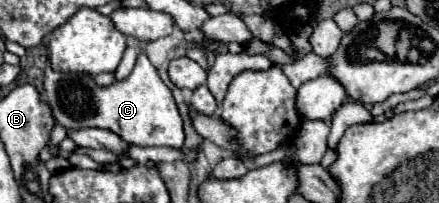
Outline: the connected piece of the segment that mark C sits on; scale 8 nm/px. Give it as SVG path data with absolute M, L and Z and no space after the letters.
M139 54L133 72L109 86L99 86L91 74L57 72L51 66L45 68L43 100L49 104L57 124L67 130L81 128L105 128L121 136L127 144L135 146L173 146L181 148L183 120L177 112L171 90L161 82L155 66L145 54Z

